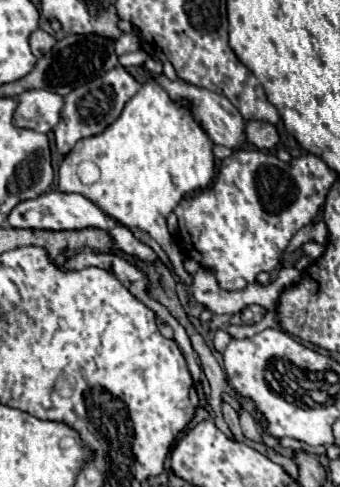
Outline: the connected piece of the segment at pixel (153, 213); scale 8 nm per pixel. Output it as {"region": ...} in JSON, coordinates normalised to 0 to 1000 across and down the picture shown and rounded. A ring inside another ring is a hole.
{"region":[[[435,117],[424,142],[441,146],[447,162],[435,162],[371,211],[359,240],[347,240],[312,273],[229,290],[229,298],[188,322],[171,388],[182,396],[235,396],[353,458],[429,474],[488,515],[518,565],[535,569],[541,581],[559,581],[565,565],[535,548],[535,515],[500,503],[488,446],[547,396],[618,380],[629,363],[629,294],[571,244],[565,211],[547,203],[506,203],[471,175],[471,121]],[[253,326],[282,331],[300,355],[276,380],[241,380],[235,368],[224,368],[224,339]]]}

